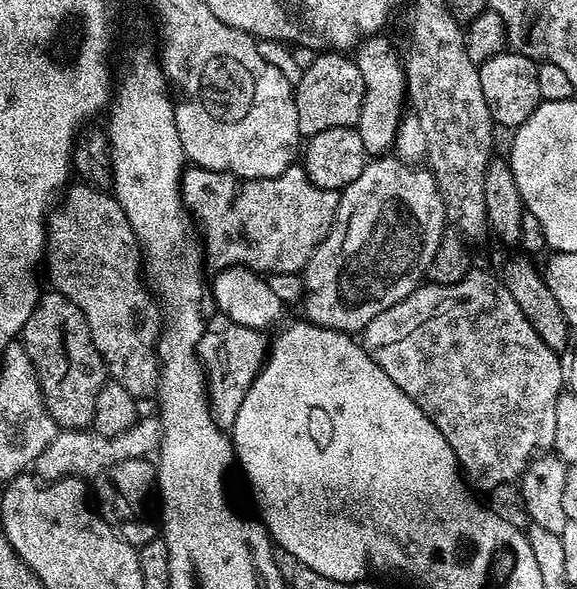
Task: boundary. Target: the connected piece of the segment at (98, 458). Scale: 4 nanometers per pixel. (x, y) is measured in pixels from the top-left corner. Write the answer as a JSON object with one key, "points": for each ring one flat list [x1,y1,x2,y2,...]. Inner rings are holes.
{"points":[[155,416,137,419,122,435,104,437,102,434,88,429,66,429,57,432,56,438,38,455,34,473,41,482,51,483,60,481,63,477,78,477,81,479,95,478,103,469,108,469,114,463,126,459,147,458,160,448,162,430],[152,453,152,454,148,454]]}

